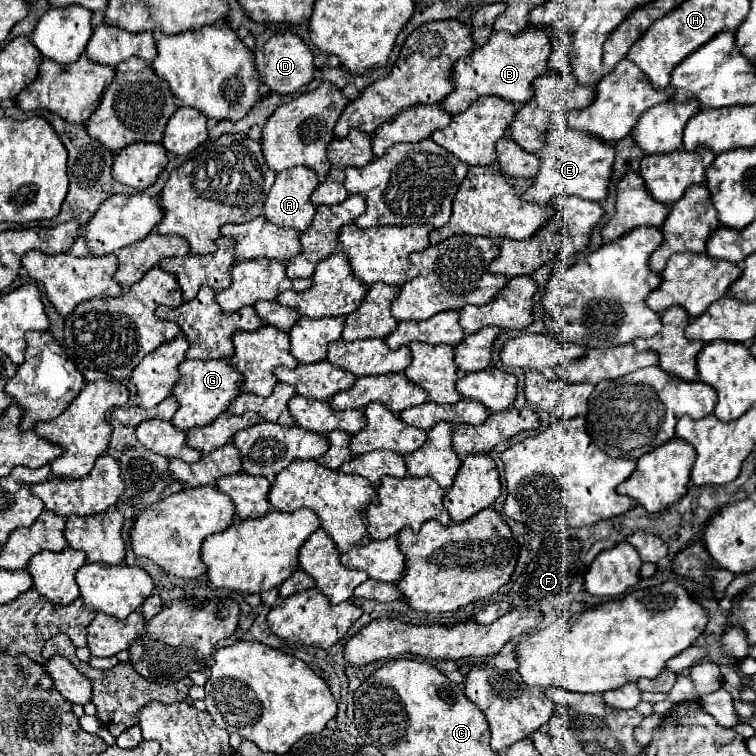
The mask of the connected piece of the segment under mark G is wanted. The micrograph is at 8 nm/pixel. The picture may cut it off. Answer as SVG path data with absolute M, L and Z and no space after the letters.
M184 360L178 366L178 374L180 378L172 388L172 396L180 408L170 422L180 430L190 430L194 426L206 426L214 422L222 412L226 412L230 400L240 394L238 384L242 376L232 370L228 360Z

